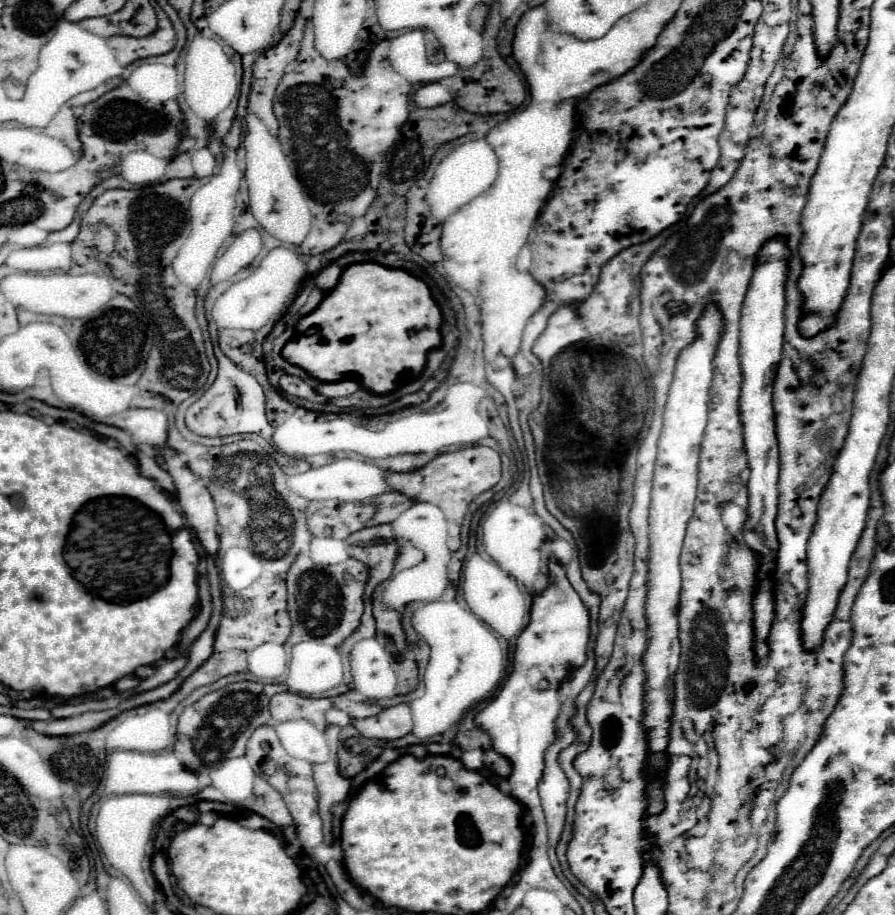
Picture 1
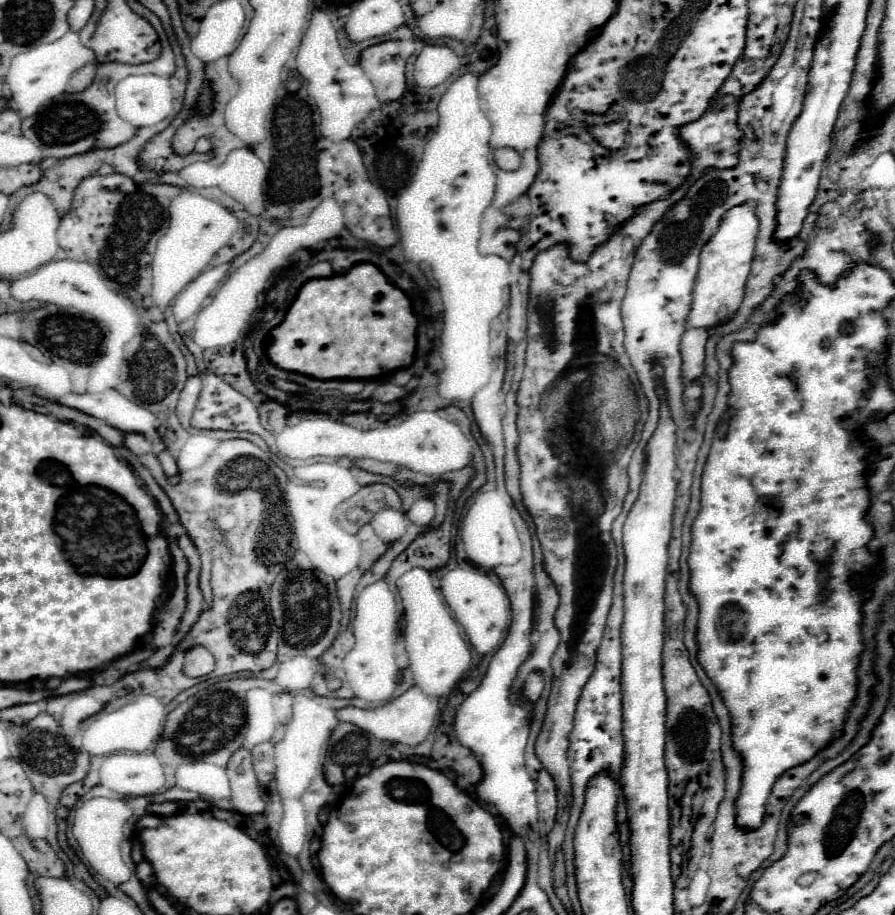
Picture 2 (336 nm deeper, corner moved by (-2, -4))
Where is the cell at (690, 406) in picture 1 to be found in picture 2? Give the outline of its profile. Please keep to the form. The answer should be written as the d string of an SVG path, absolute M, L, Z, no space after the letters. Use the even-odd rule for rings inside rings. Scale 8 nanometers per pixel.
M750 201L734 205L724 213L718 223L716 233L706 241L700 253L700 271L694 287L694 303L688 315L688 329L682 337L680 351L684 357L684 377L688 377L688 397L692 397L692 405L696 405L696 397L700 397L700 385L696 385L696 377L704 373L704 345L708 339L708 329L718 323L726 323L734 317L736 309L744 299L744 285L750 273L750 263L754 257L754 243L758 237L758 215L756 207Z

